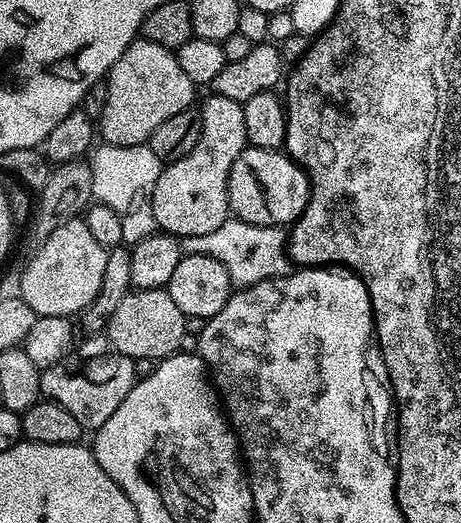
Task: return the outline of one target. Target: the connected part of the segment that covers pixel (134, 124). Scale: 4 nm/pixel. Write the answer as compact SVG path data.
M139 37L117 57L105 76L107 96L97 120L97 131L104 144L141 147L150 140L153 129L177 113L192 110L197 88L177 65L175 52Z

